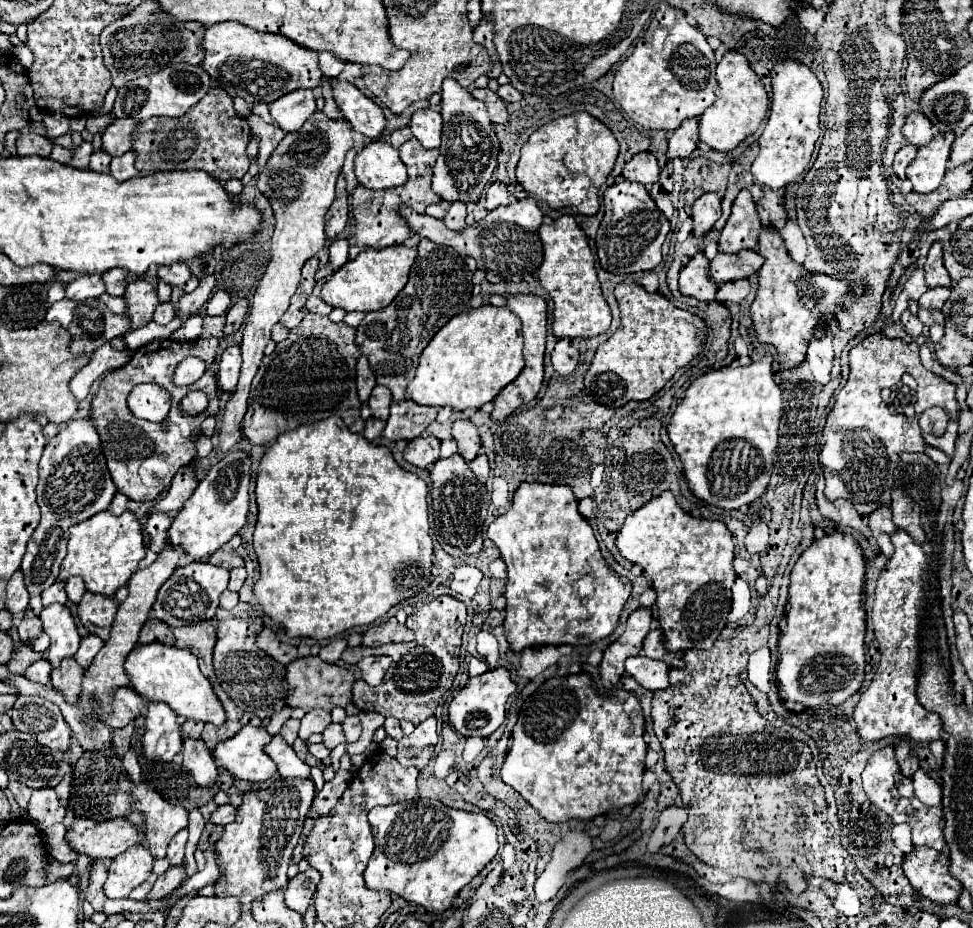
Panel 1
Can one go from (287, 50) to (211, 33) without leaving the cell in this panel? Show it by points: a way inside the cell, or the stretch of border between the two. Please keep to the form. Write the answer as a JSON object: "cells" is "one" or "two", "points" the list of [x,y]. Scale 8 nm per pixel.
{"cells":"one","points":[[286,50]]}

